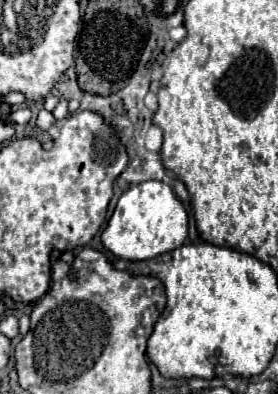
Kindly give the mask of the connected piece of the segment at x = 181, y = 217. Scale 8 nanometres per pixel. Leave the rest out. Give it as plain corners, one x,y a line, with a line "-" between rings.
148,180
136,186
130,186
118,198
118,204
100,236
106,250
116,258
138,262
150,260
158,254
172,252
182,246
188,236
188,214
182,202
176,198
174,190
158,180

